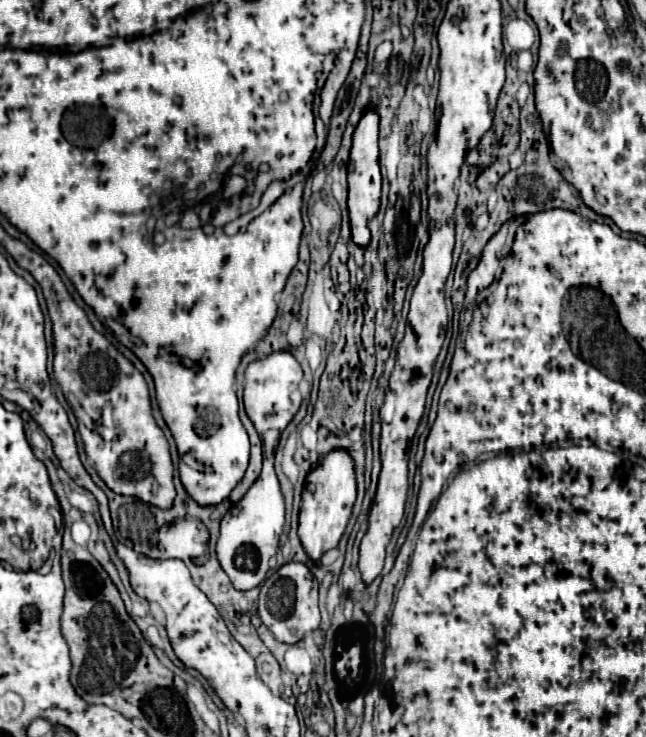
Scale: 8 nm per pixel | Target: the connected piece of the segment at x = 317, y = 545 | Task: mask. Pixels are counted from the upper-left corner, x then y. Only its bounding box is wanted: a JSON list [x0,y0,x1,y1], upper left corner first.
[298,448,356,562]

